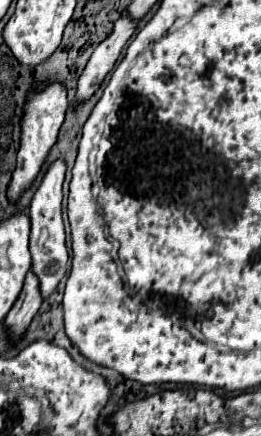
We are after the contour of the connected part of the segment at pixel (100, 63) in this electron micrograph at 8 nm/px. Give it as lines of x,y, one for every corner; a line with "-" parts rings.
121,16
115,22
115,30
109,34
107,40
103,40
97,46
97,50
91,54
83,74
79,76
77,94
75,94
75,104
77,106
87,102
97,92
97,88
101,86
105,76
113,70
115,62
119,60
119,54
121,54
123,46
129,42
129,38
133,36
135,30
137,30
137,26
125,26
125,16

